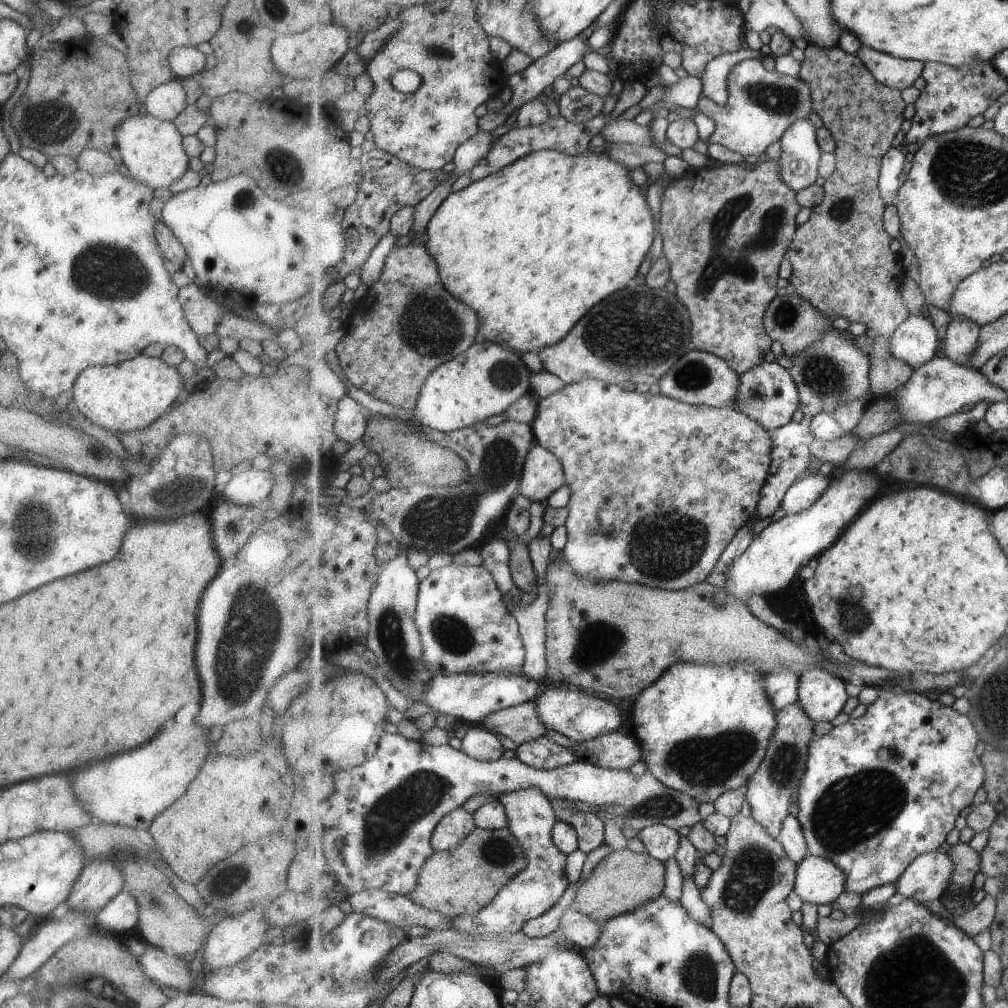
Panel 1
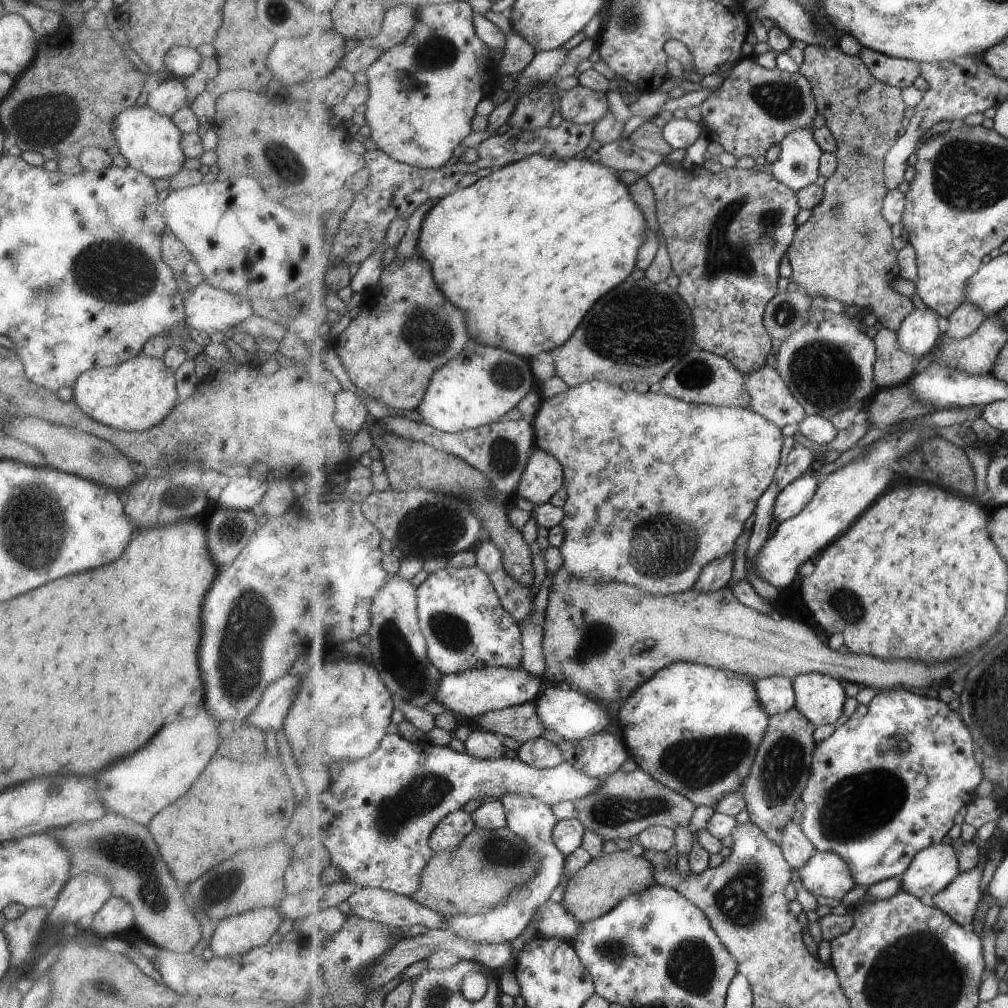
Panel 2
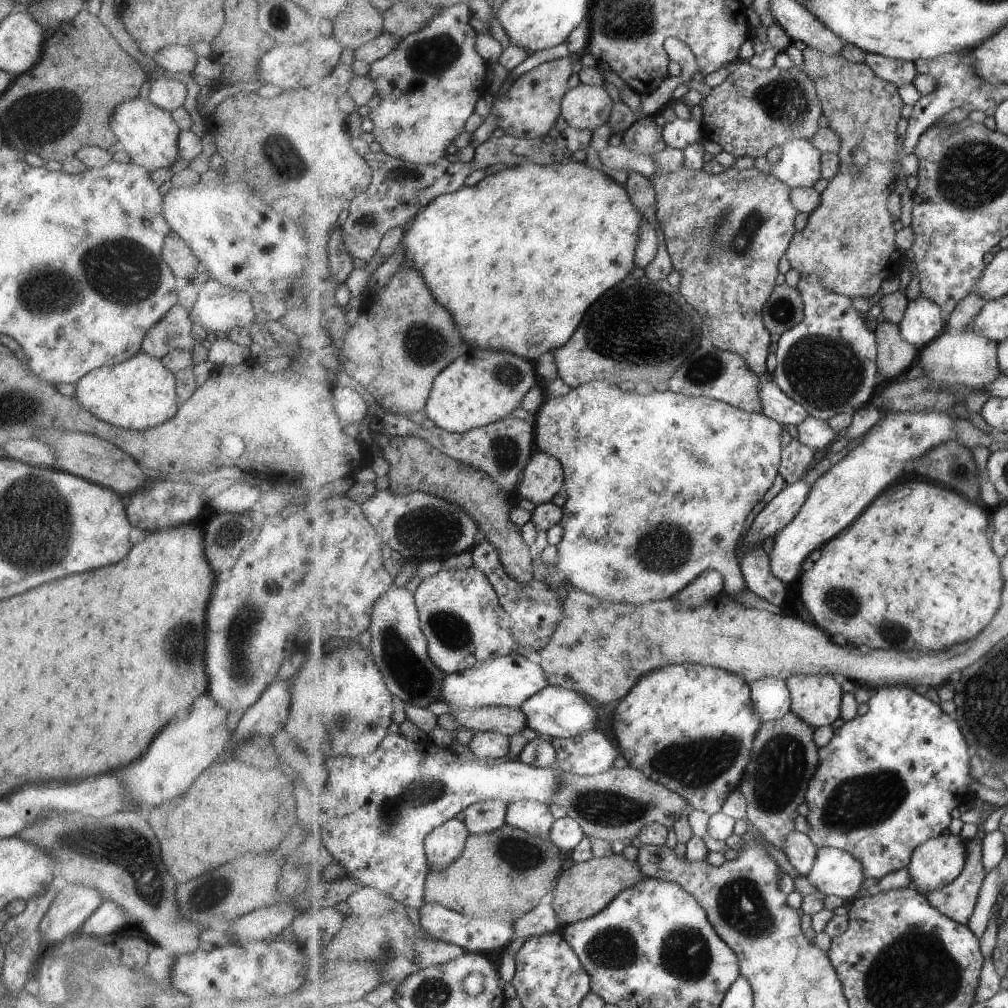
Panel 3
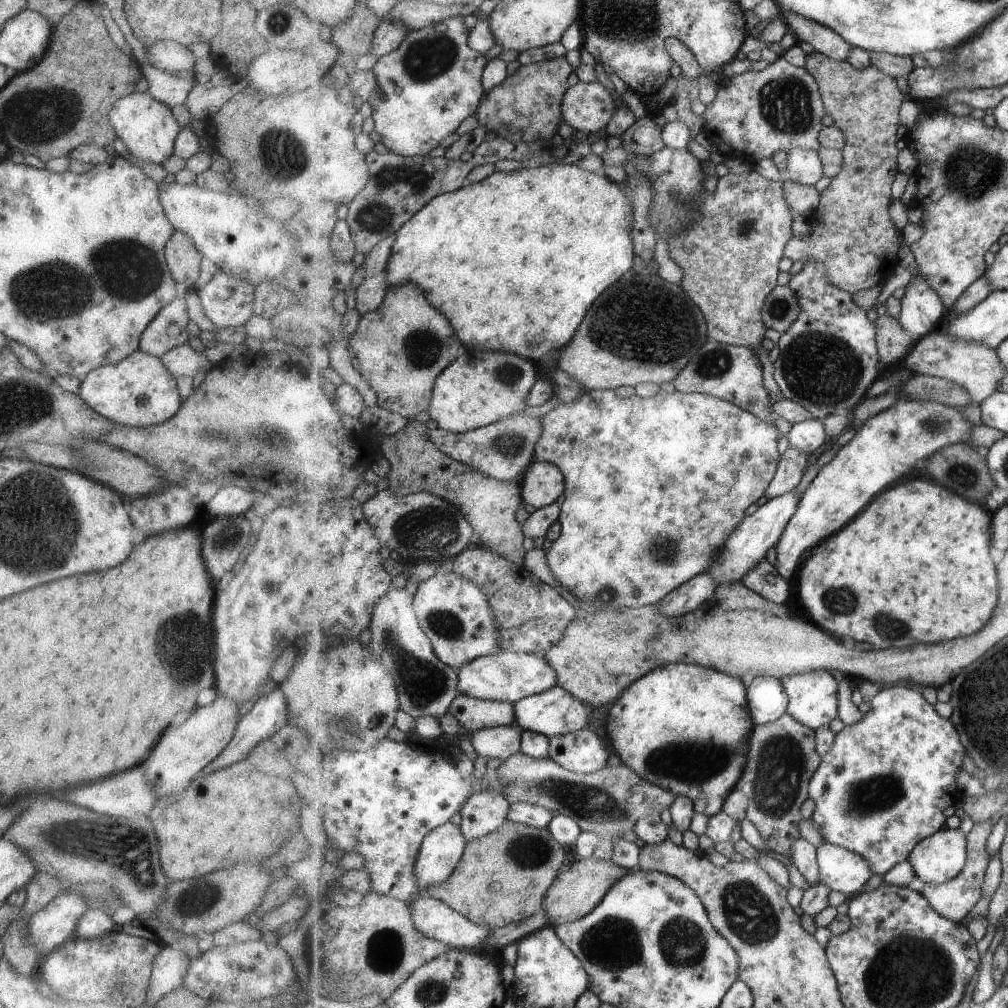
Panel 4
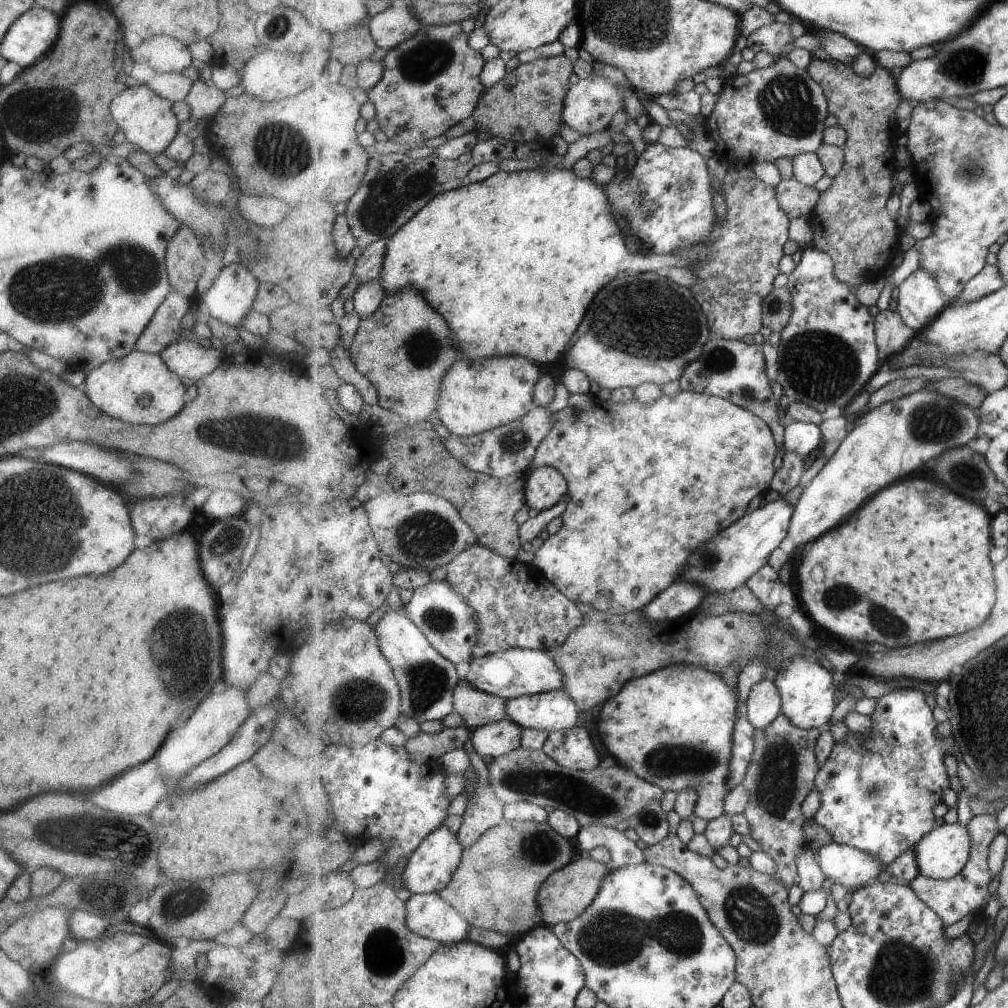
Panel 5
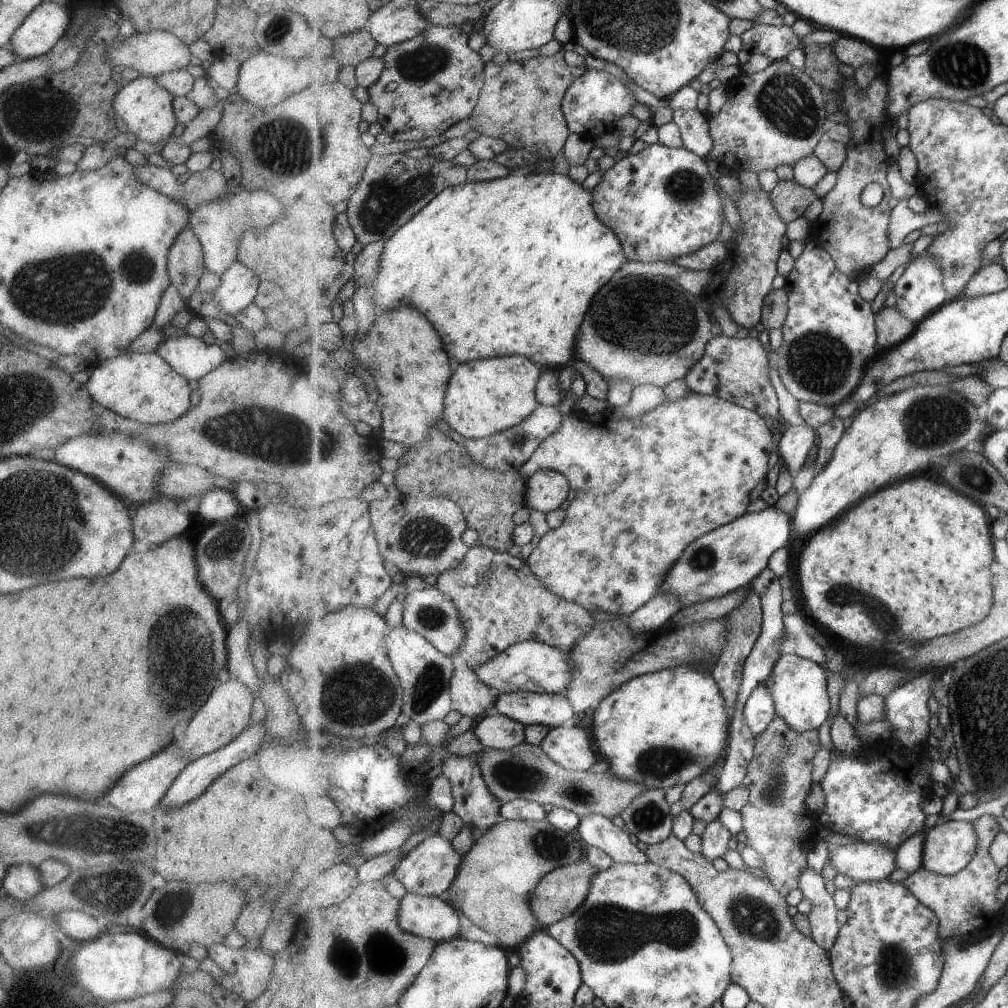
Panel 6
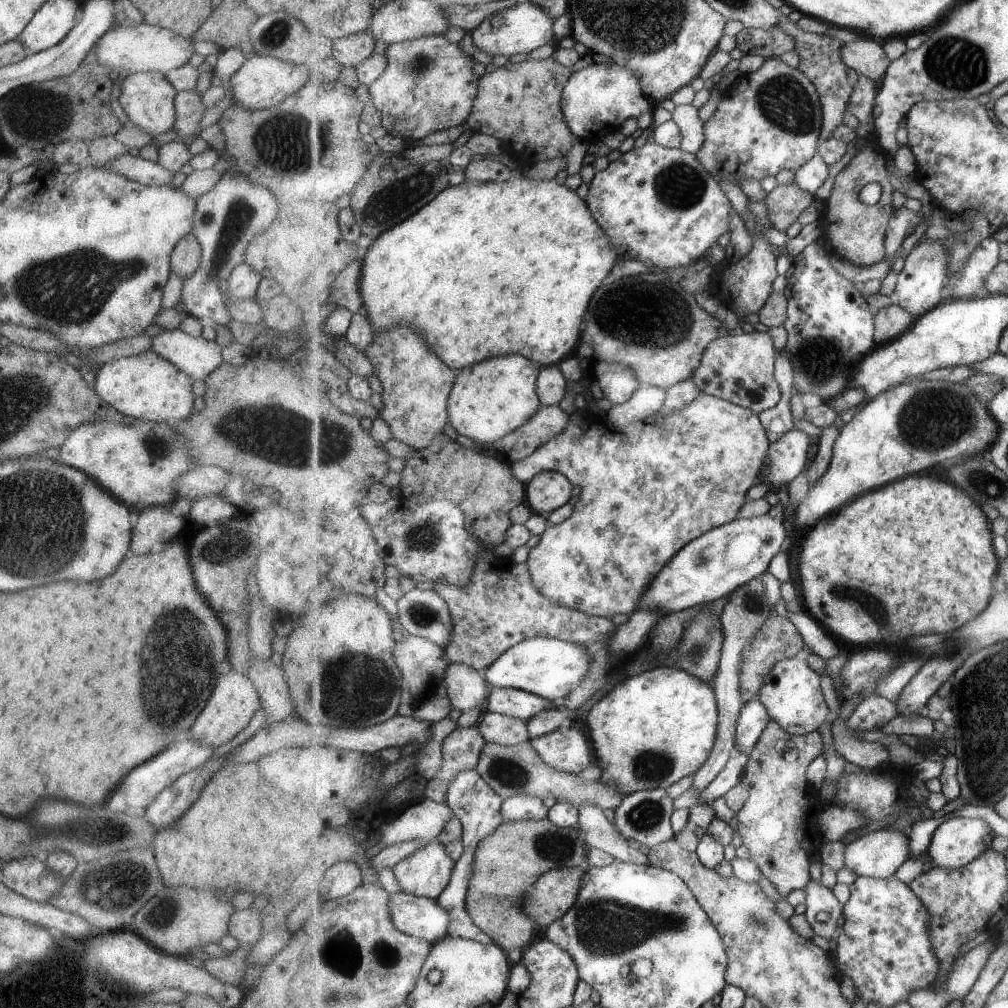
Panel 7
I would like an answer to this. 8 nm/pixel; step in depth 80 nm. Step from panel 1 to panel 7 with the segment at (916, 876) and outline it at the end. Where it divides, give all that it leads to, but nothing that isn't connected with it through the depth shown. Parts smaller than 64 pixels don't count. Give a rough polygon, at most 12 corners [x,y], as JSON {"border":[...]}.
{"border":[[984,819],[939,825],[928,852],[936,866],[961,868],[995,837]]}

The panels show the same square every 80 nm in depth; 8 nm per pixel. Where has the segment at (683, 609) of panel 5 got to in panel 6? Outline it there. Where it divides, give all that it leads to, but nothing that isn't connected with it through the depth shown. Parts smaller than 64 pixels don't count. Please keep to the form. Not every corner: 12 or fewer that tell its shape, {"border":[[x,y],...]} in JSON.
{"border":[[657,594],[628,617],[635,633],[663,627],[683,607]]}

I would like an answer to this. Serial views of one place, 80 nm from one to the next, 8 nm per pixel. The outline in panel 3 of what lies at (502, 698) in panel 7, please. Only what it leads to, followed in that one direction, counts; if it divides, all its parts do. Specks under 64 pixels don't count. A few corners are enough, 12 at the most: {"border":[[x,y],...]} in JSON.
{"border":[[547,685],[520,707],[552,739],[595,728],[595,703]]}

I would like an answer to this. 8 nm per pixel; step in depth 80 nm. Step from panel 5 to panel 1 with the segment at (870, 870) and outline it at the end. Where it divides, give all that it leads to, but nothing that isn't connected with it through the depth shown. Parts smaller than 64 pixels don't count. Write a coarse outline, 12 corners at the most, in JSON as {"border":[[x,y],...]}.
{"border":[[808,856],[798,865],[794,892],[821,906],[846,891],[835,862]]}

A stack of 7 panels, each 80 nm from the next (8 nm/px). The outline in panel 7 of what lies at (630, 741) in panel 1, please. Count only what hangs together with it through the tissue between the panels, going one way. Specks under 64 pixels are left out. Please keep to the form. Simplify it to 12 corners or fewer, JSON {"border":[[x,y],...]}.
{"border":[[565,725],[531,739],[542,759],[578,775],[593,763],[589,740]]}

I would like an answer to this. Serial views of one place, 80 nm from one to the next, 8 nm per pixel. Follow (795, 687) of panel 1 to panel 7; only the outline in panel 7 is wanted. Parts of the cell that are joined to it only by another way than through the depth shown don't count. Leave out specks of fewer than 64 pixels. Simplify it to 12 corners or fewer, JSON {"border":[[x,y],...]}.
{"border":[[757,694],[744,705],[735,737],[751,753],[771,720]]}

